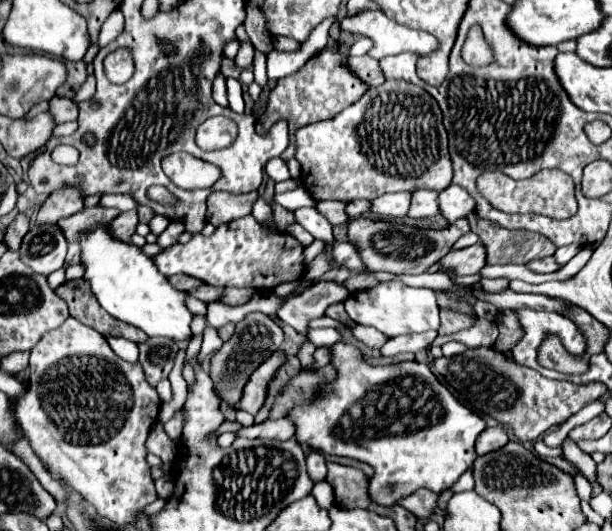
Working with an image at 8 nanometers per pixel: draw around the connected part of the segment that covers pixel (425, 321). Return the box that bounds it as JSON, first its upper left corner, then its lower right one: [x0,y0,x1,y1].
[345,281,441,337]

